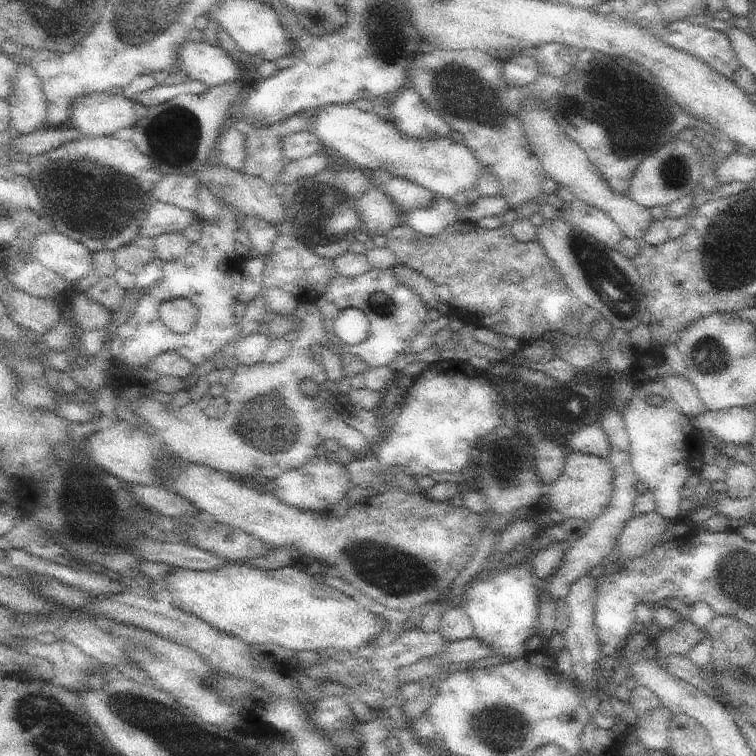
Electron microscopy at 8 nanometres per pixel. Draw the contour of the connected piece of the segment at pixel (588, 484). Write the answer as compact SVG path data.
M569 450L562 475L548 494L548 504L554 511L564 515L565 520L594 521L610 505L614 495L615 473L608 458Z

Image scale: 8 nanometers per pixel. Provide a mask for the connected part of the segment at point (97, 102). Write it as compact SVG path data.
M92 92L80 98L74 98L70 119L86 137L92 138L116 134L121 128L133 128L141 114L137 105L123 94Z

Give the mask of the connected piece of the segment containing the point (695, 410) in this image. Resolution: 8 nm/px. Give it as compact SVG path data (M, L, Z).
M670 373L663 378L663 382L671 400L686 417L696 417L706 410L694 384L686 378L686 375Z

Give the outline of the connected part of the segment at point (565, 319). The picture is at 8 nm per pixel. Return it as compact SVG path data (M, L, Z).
M458 221L438 236L419 234L404 224L390 230L385 236L388 238L387 248L396 255L397 264L422 272L434 285L449 286L456 310L460 314L469 312L472 325L500 335L512 336L524 344L548 336L552 331L577 337L582 316L587 310L586 304L570 291L562 274L548 258L538 240L520 243L510 230L511 226L505 224L498 229L484 230L476 223Z

